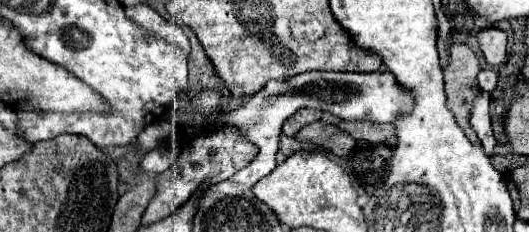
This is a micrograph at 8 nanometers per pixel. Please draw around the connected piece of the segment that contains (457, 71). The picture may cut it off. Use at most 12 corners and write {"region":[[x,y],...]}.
{"region":[[453,43],[443,71],[447,109],[473,145],[469,123],[479,93],[479,59]]}

